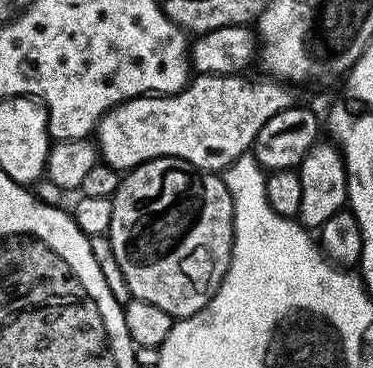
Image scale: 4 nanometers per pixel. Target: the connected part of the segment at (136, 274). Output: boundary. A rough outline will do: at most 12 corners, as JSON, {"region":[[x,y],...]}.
{"region":[[221,174],[122,175],[108,234],[131,296],[200,313],[230,268]]}

